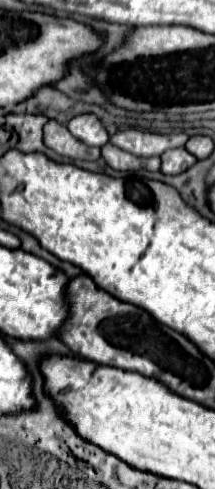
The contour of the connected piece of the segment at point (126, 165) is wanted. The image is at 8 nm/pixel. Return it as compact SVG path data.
M111 142L101 146L101 156L113 170L141 170L141 168L151 172L159 170L159 158L139 158L113 146Z

